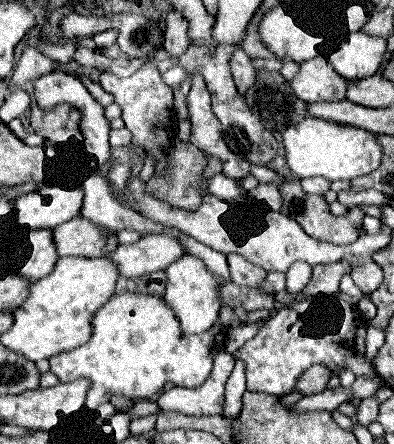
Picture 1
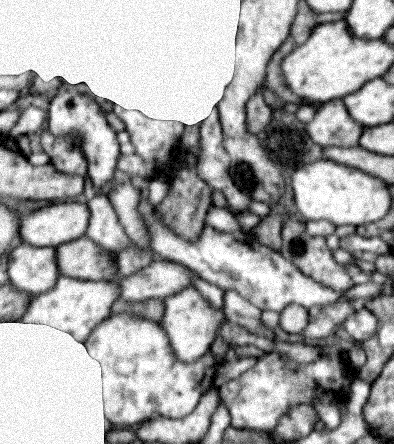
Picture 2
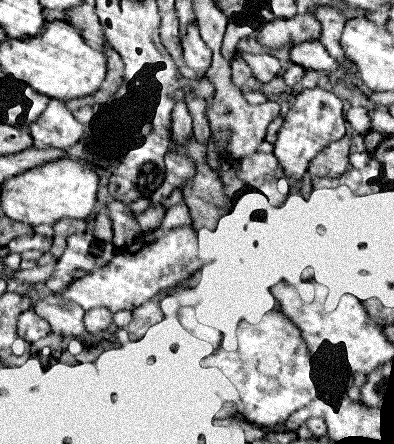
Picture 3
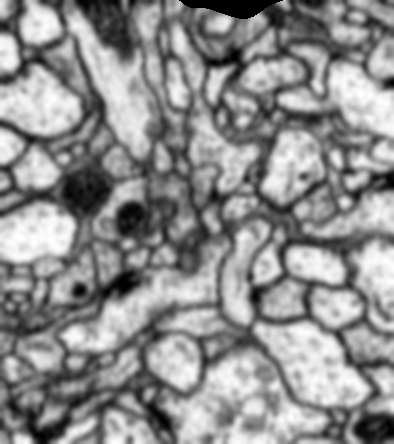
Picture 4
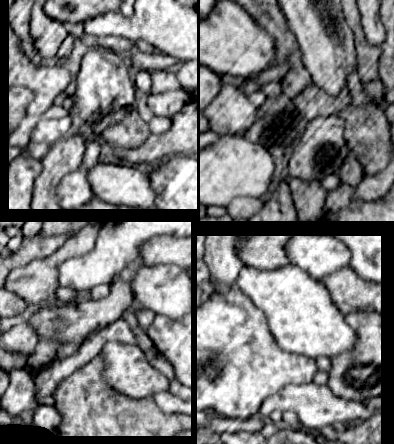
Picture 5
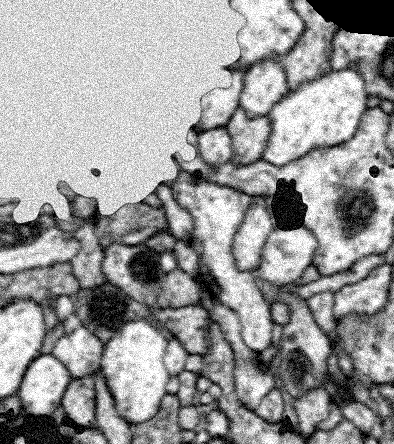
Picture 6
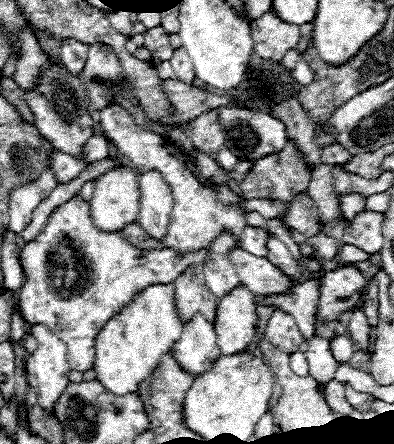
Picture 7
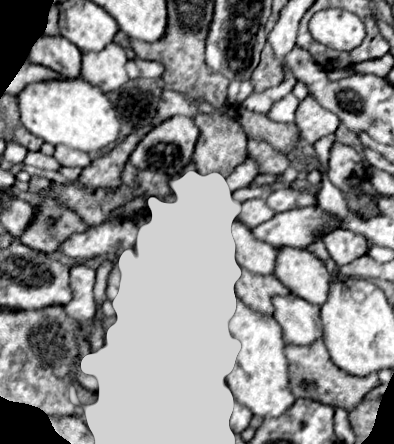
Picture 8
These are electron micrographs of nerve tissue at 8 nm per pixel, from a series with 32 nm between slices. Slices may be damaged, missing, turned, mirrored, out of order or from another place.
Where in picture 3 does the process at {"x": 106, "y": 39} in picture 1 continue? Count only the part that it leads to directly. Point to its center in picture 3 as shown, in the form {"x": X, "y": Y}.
{"x": 265, "y": 67}

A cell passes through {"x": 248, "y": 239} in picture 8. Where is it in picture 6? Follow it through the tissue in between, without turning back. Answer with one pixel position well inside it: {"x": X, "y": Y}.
{"x": 216, "y": 146}

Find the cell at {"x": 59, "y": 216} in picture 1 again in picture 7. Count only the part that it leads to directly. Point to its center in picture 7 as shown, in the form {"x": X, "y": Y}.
{"x": 234, "y": 323}

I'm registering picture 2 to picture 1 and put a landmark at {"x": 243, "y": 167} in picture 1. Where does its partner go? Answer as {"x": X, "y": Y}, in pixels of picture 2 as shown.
{"x": 247, "y": 204}

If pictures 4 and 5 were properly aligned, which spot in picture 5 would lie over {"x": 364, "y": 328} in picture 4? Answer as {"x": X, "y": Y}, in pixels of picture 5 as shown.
{"x": 351, "y": 277}

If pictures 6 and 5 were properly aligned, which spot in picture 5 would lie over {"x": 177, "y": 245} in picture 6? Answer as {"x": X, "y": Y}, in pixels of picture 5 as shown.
{"x": 353, "y": 185}

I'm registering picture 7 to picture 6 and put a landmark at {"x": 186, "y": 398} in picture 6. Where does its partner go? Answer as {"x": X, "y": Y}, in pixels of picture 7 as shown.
{"x": 157, "y": 34}

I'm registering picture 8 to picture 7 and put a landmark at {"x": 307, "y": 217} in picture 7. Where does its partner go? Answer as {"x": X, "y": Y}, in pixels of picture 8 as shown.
{"x": 269, "y": 155}

